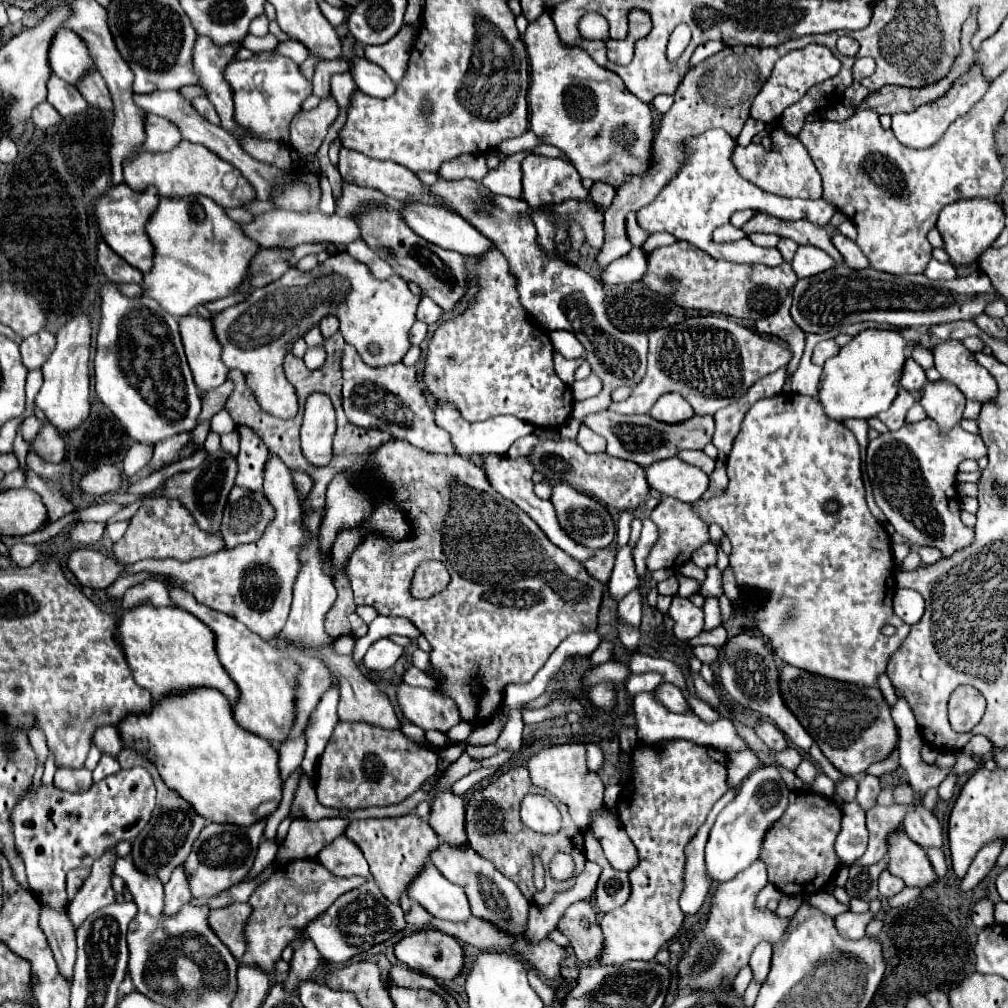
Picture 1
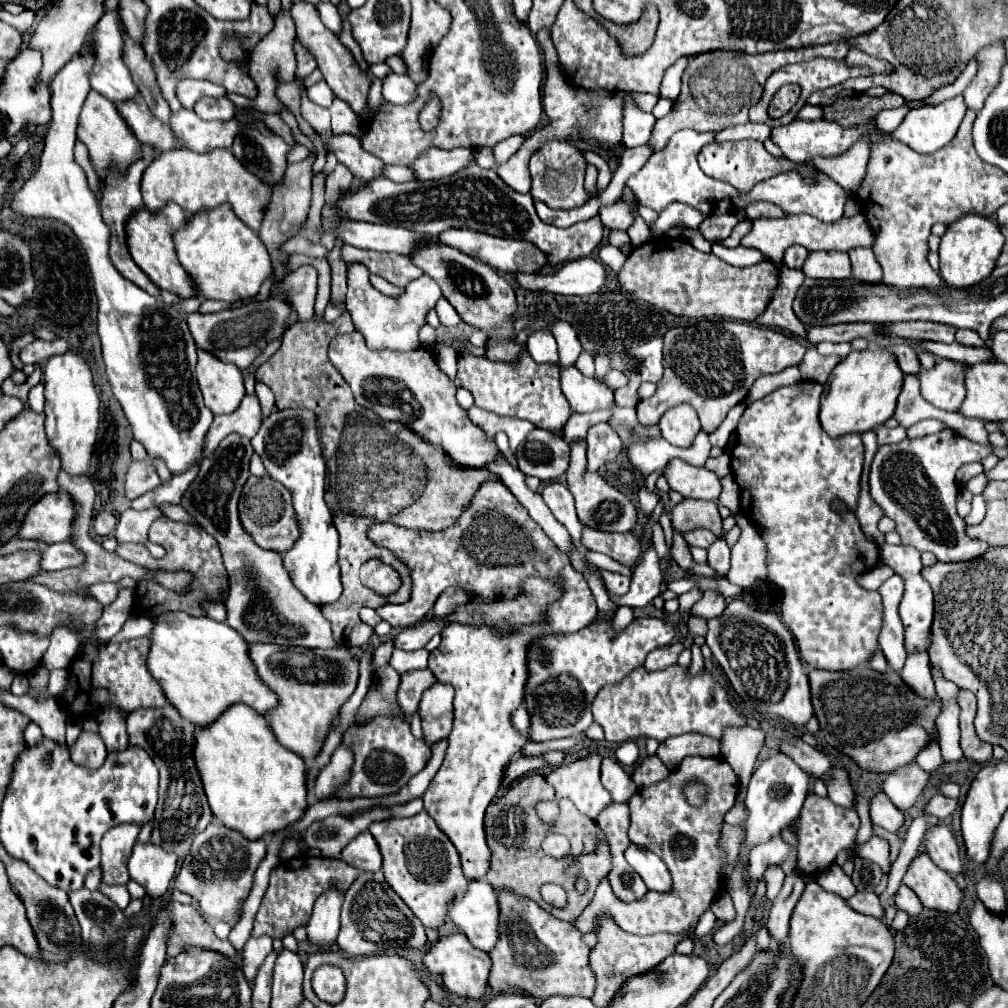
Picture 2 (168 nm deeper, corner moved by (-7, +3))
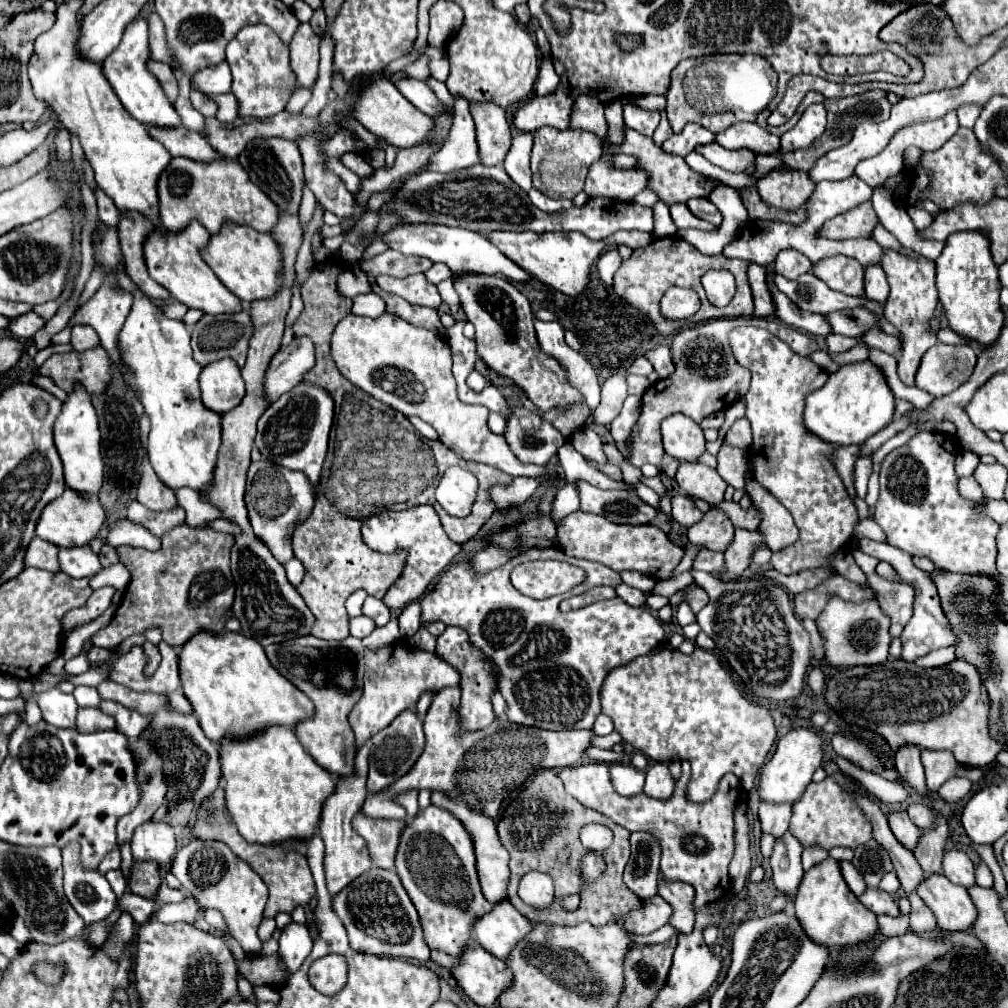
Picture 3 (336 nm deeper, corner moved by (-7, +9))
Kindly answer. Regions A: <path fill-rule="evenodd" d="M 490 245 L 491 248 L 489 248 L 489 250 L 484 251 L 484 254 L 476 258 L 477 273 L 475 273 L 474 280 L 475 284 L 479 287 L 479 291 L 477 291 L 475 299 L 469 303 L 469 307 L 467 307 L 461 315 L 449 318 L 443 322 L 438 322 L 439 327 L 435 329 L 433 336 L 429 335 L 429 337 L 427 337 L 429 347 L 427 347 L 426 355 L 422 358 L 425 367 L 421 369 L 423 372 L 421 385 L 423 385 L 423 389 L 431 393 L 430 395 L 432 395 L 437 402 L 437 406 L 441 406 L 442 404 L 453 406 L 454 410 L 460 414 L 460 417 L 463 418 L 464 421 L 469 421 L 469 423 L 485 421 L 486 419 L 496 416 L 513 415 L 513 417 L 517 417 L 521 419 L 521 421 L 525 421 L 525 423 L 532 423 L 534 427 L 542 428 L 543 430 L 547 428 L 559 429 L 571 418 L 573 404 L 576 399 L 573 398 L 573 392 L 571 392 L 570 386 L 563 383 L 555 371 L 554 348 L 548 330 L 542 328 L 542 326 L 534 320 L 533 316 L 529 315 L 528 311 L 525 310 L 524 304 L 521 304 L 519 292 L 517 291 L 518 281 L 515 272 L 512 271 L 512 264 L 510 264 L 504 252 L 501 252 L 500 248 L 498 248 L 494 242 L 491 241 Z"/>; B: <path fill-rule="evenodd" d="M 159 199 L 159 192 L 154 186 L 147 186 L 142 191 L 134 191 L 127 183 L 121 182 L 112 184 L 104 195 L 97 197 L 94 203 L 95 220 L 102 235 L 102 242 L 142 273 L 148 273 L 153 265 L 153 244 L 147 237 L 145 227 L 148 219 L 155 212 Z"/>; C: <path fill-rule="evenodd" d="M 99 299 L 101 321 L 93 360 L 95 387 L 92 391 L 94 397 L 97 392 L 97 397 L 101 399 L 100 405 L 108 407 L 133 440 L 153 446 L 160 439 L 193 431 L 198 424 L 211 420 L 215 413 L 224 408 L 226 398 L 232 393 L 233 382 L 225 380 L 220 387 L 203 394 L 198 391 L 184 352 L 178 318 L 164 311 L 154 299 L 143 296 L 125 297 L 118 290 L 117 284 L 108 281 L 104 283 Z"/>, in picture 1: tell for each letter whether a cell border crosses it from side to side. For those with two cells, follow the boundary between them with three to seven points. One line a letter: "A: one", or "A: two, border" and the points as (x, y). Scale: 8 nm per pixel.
A: one
B: one
C: two, border (202, 394), (201, 409), (195, 421), (197, 424)

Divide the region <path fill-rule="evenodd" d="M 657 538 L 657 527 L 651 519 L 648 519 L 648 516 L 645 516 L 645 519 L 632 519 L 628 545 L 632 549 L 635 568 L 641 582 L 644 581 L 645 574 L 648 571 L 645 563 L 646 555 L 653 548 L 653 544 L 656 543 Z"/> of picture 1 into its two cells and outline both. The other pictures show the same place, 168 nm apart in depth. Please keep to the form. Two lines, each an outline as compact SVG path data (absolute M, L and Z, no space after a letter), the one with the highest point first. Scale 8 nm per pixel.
M645 516L645 519L642 519L642 530L637 546L635 547L635 550L632 550L635 568L641 582L644 581L645 574L648 571L645 563L646 555L648 555L650 549L653 548L653 544L656 543L657 538L657 527L653 524L651 519L648 519L648 516Z
M633 518L630 524L630 539L628 541L629 547L635 550L637 542L640 538L640 533L642 530L642 519Z

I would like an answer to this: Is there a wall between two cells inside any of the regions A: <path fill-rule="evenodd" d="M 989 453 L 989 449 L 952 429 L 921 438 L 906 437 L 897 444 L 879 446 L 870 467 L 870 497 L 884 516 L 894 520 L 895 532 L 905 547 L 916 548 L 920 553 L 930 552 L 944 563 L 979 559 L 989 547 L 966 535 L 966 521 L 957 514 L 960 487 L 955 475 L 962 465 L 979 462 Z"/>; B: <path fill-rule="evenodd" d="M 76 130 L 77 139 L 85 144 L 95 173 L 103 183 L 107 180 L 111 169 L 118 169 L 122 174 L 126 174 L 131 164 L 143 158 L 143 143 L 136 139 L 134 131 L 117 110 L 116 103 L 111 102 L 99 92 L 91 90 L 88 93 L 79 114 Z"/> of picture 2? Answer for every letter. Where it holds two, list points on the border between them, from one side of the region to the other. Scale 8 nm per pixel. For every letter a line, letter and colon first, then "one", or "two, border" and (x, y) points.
A: one
B: one

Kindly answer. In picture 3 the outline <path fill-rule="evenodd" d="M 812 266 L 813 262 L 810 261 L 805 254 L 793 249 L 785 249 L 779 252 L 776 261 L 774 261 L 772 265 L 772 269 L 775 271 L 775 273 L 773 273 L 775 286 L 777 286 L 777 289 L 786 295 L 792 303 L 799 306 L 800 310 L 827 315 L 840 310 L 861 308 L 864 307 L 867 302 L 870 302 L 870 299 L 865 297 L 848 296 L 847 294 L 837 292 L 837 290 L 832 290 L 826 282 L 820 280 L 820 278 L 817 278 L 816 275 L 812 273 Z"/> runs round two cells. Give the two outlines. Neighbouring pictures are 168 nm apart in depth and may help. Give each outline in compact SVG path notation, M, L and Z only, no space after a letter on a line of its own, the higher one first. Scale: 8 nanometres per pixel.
M785 249L779 252L776 261L772 265L775 274L780 274L789 280L795 280L805 272L811 271L813 262L805 254L793 249Z
M812 271L805 272L795 280L773 273L773 282L800 310L816 314L827 315L840 310L861 308L870 302L870 299L865 297L848 296L832 290Z

